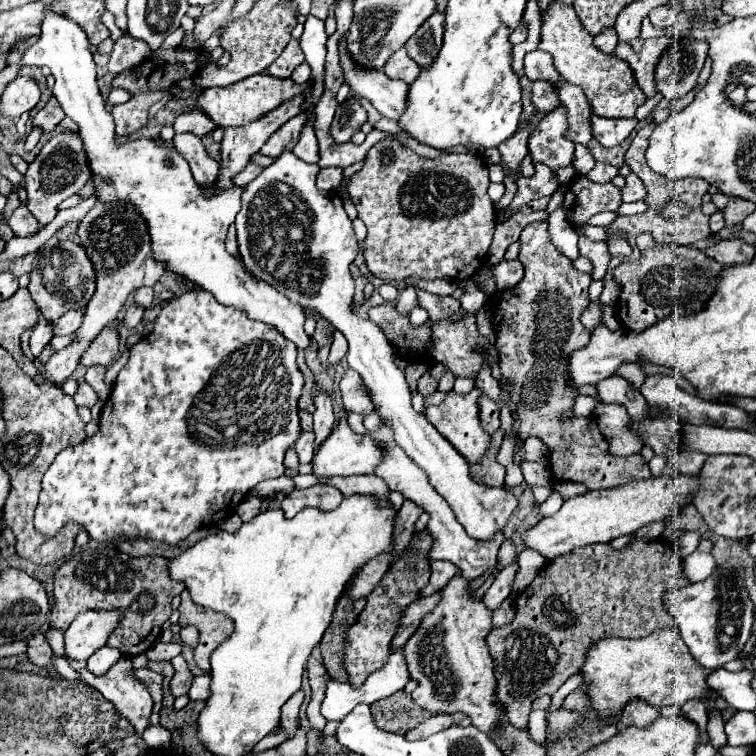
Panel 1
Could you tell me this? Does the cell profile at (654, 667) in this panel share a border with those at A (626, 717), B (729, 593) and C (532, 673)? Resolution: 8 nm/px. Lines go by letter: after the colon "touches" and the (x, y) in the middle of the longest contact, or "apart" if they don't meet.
A: touches (636, 698)
B: touches (690, 651)
C: touches (620, 637)

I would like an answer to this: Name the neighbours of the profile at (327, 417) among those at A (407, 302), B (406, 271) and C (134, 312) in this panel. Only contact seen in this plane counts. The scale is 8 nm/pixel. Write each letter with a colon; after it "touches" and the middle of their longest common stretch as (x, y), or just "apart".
A: apart
B: apart
C: apart

